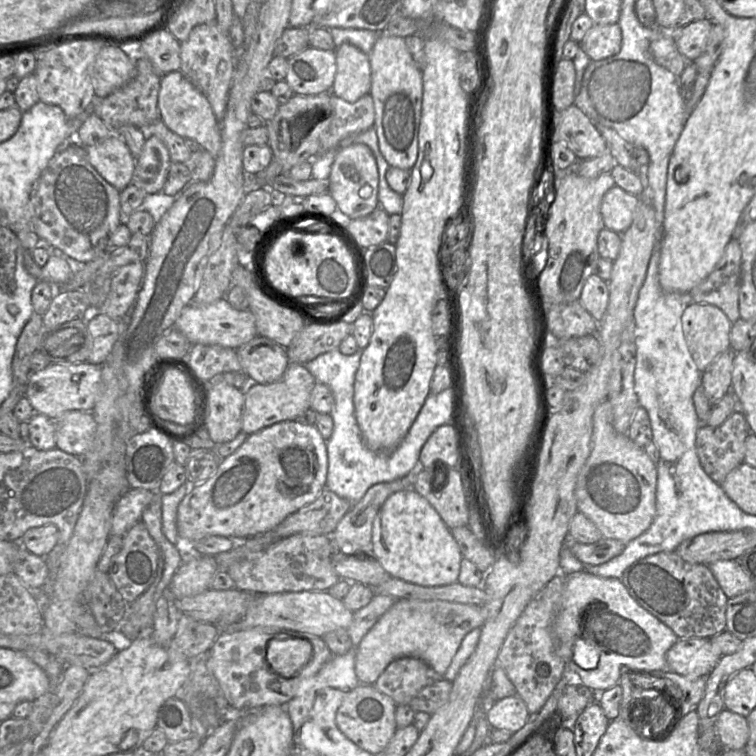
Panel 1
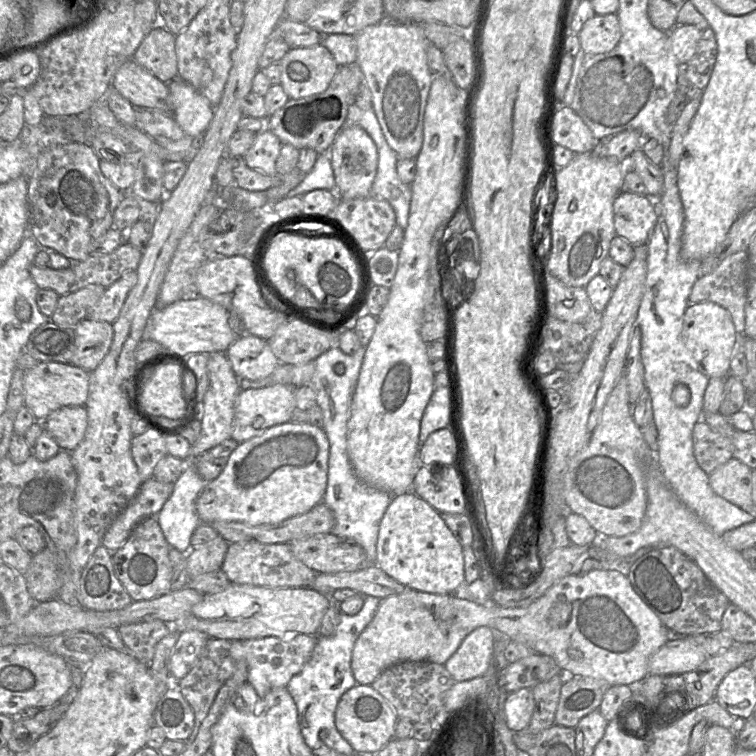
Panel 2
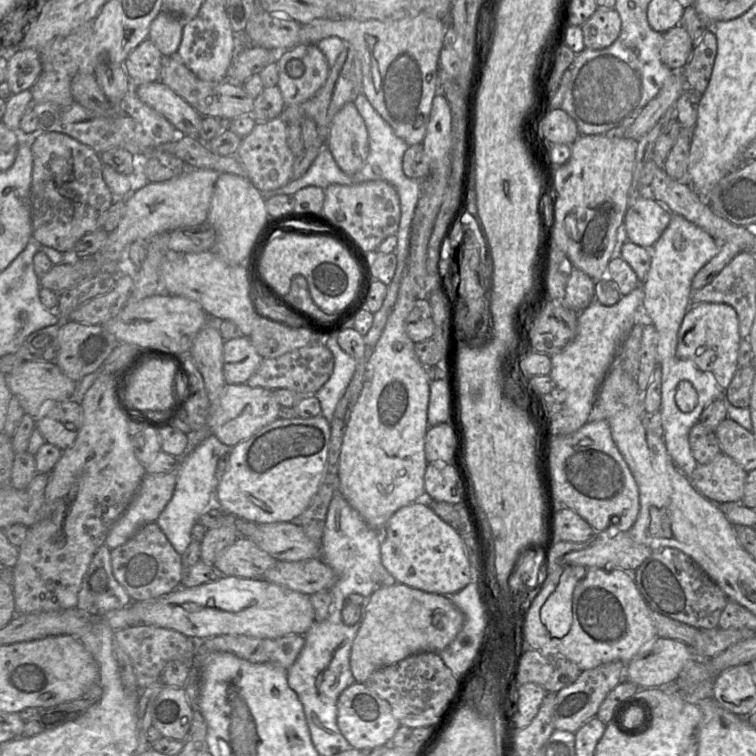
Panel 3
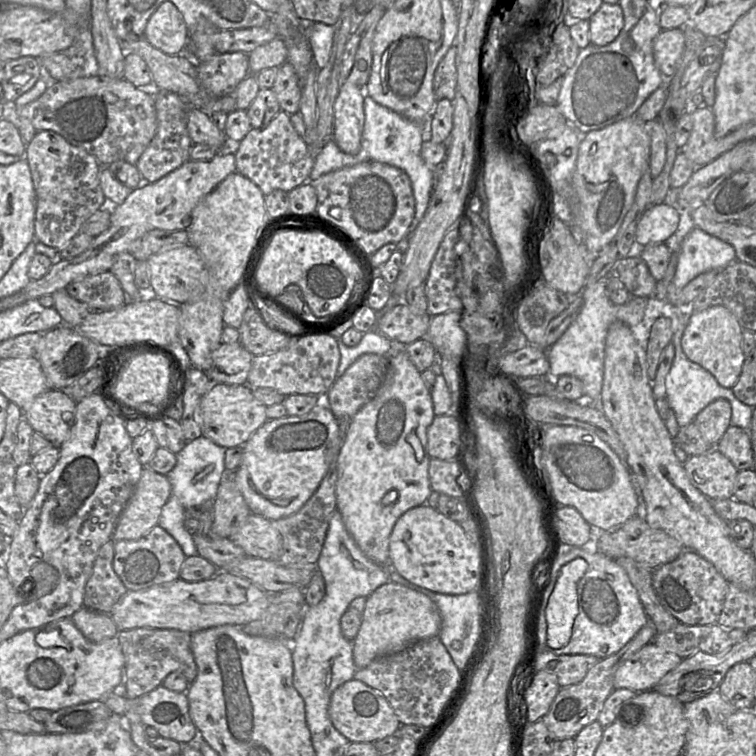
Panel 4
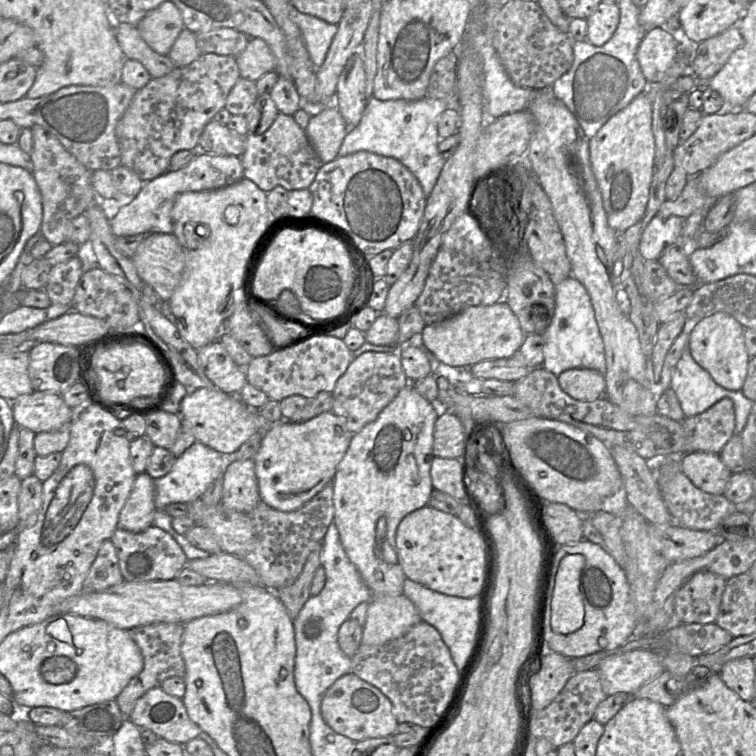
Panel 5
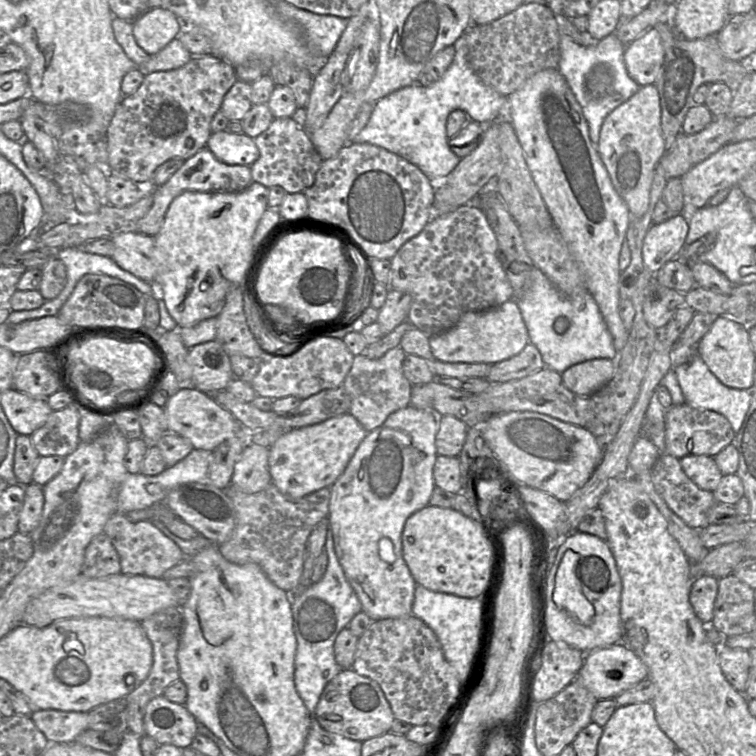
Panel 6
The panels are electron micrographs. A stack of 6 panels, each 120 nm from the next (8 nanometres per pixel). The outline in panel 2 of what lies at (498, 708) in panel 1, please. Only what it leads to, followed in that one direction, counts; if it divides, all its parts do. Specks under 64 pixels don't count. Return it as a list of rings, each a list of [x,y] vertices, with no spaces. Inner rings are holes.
[[[521,688],[509,693],[504,701],[504,713],[509,729],[514,732],[526,730],[534,711],[534,705],[532,688]]]

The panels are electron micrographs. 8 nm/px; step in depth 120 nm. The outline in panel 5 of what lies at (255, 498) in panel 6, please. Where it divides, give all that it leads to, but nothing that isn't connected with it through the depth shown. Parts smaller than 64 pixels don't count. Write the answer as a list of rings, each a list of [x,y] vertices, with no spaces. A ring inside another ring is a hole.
[[[332,480],[298,510],[282,512],[260,501],[249,513],[255,528],[254,541],[252,549],[241,558],[255,569],[266,589],[278,591],[293,584],[311,552],[321,547],[334,519],[333,493]]]

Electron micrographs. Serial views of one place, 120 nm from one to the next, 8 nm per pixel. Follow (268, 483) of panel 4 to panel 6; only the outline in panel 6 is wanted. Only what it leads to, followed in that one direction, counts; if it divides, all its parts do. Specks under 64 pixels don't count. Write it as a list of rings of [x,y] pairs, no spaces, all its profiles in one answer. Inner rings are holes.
[[[349,413],[287,431],[269,447],[268,465],[272,484],[294,499],[331,487],[345,471],[367,434],[368,431]]]

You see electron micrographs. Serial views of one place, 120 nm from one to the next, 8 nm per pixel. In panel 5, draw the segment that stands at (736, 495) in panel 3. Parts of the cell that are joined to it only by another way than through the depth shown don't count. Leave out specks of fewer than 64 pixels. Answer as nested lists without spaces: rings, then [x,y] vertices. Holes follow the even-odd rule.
[[[709,452],[686,453],[680,459],[680,466],[694,486],[713,495],[724,494],[732,474],[719,454]]]

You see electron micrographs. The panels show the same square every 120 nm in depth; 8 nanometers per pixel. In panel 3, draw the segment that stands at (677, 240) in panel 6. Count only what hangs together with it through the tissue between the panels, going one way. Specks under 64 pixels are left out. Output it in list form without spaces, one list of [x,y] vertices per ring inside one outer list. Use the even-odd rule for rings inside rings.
[[[629,196],[629,206],[625,212],[623,231],[628,241],[651,247],[668,226],[672,212],[655,199]]]

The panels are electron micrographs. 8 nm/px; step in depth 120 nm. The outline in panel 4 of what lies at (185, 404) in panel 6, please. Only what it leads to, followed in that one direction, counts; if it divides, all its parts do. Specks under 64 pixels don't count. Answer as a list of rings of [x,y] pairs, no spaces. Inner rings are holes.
[[[213,383],[199,404],[199,425],[202,436],[225,449],[242,446],[264,423],[267,407],[257,400],[248,385]]]

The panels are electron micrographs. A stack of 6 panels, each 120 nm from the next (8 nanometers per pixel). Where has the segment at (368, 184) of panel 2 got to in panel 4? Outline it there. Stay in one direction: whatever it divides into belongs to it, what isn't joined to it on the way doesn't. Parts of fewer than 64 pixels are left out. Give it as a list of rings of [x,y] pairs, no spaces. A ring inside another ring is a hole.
[[[344,83],[339,86],[334,105],[332,139],[348,155],[357,155],[361,150],[365,96],[364,89],[354,84]]]

